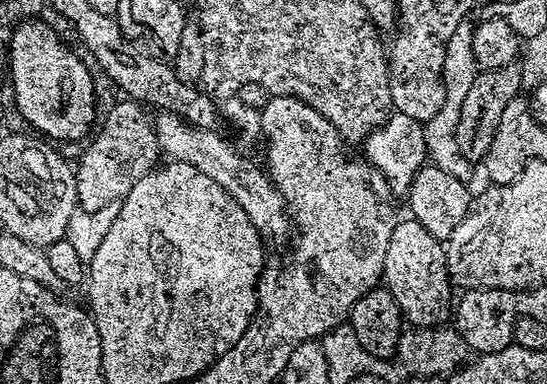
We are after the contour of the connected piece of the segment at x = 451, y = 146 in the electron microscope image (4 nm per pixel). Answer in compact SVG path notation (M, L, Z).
M467 20L456 24L456 32L446 45L446 55L444 56L444 68L442 69L442 79L446 85L446 95L444 105L440 112L424 124L426 131L426 156L433 165L444 168L448 176L469 179L472 164L460 152L460 144L456 144L456 120L460 120L460 104L464 104L464 96L468 96L468 88L472 88L472 80L480 73L474 53L472 52L472 36L474 35L475 23Z

